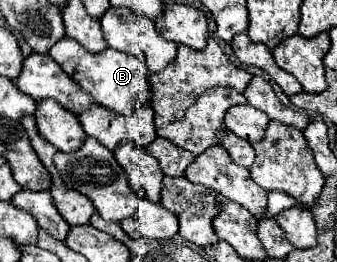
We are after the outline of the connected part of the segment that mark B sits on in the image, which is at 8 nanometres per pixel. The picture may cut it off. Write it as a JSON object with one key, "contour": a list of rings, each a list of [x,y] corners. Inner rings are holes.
{"contour":[[[62,37],[48,51],[48,55],[52,55],[52,59],[68,73],[68,77],[72,81],[76,81],[84,91],[88,91],[94,97],[94,101],[112,109],[114,113],[130,115],[134,109],[136,97],[140,97],[142,101],[150,99],[150,85],[148,85],[148,73],[150,71],[148,71],[144,57],[114,51],[110,47],[100,51],[100,53],[90,53],[82,45],[78,45],[78,41],[74,41],[70,37]]]}

